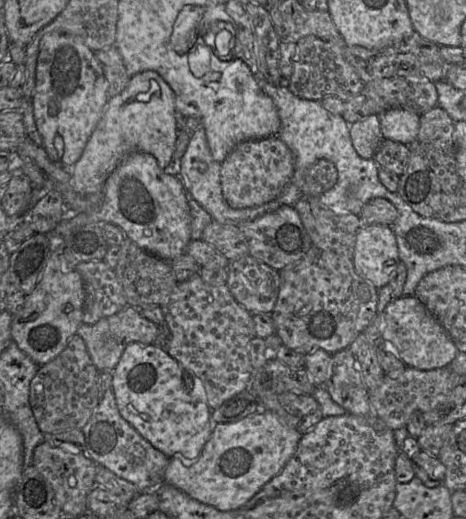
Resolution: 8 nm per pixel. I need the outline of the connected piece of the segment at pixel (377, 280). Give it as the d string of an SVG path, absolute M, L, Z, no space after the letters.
M364 224L356 235L353 262L355 271L377 289L389 284L400 262L392 227Z

